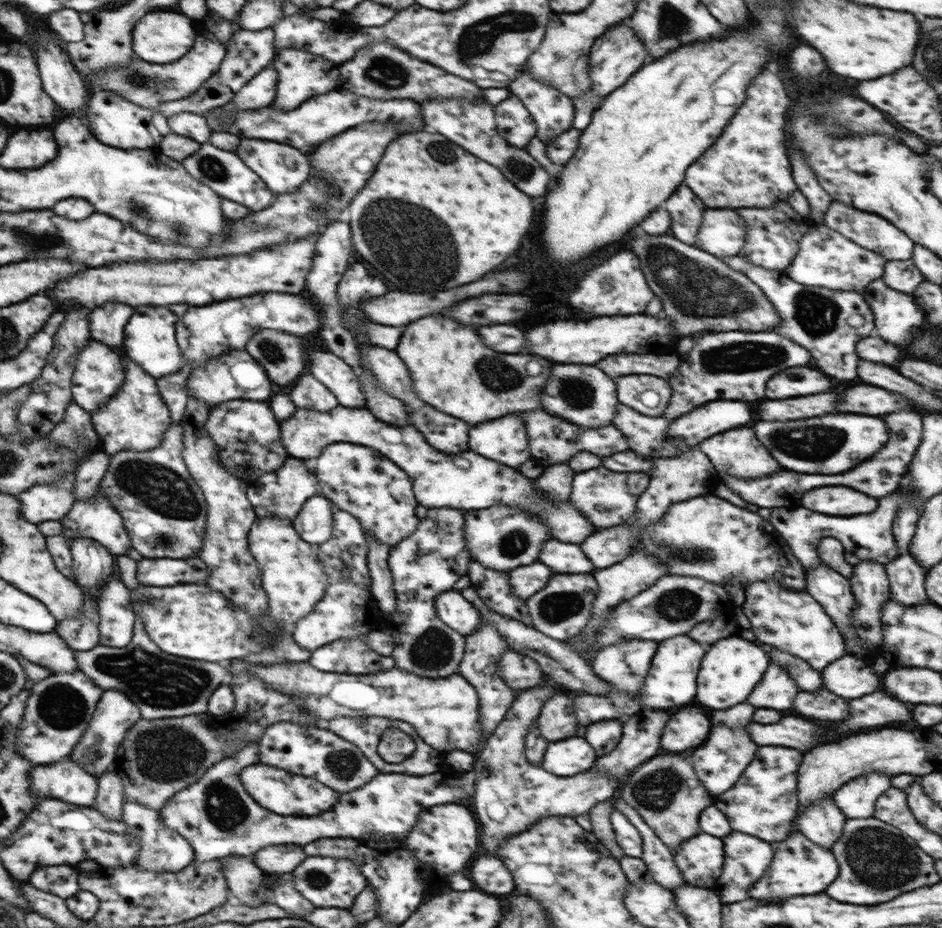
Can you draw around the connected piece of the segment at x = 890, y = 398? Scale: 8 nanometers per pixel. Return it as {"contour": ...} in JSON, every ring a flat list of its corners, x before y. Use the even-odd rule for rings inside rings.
{"contour":[[856,386,842,392,840,398,842,398,838,406,840,412,854,412,854,414,868,414,868,416,878,416,902,408,914,408,904,396,876,386]]}

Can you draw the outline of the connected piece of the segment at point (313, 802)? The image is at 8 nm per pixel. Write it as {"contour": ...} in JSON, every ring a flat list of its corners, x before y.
{"contour":[[262,762,247,766,240,777,246,791,258,805,264,806,276,814,282,814,282,816,316,816,324,810,330,810,340,798,340,794,336,790,330,790,328,786,324,786,322,782,318,782,314,778,290,774,286,770,278,770,274,766,266,766]]}

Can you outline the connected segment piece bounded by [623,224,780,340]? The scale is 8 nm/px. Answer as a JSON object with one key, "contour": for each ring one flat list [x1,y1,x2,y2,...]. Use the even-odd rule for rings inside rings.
{"contour":[[639,224,630,231,626,242,623,244,624,249,634,252,640,258,641,269,648,286,650,286,655,296,664,302,666,316,672,318,674,324,676,324,674,337,678,337,678,340,684,336,704,330,708,332,760,332,772,330,772,327,778,325,776,322,780,318,778,318,774,306,768,302,768,298,764,298,764,292,762,292,760,286,754,284,745,274,730,268,721,258,698,247,690,246,670,233,649,235,644,232,644,229]]}

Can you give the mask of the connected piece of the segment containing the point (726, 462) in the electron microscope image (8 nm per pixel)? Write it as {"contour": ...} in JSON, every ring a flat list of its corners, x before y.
{"contour":[[736,428,712,435,697,444,698,448,710,459,716,472,730,474,735,477,746,479,760,478,770,472,780,470,778,462,768,454,768,450,756,440,754,430,750,428]]}

